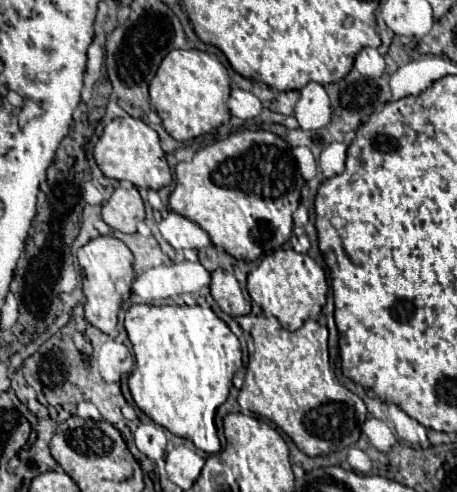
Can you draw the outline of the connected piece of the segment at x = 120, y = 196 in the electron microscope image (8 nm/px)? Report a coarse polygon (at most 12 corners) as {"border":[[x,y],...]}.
{"border":[[119,186],[103,206],[103,220],[125,234],[145,218],[133,186]]}

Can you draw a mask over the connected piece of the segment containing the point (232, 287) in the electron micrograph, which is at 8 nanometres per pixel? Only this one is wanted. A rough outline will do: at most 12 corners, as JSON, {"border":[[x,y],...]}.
{"border":[[211,274],[211,296],[229,316],[245,316],[251,304],[237,278]]}

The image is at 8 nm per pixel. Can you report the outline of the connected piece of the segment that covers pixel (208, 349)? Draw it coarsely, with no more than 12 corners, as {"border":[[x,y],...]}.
{"border":[[203,306],[127,310],[135,404],[221,450],[215,410],[241,368]]}

